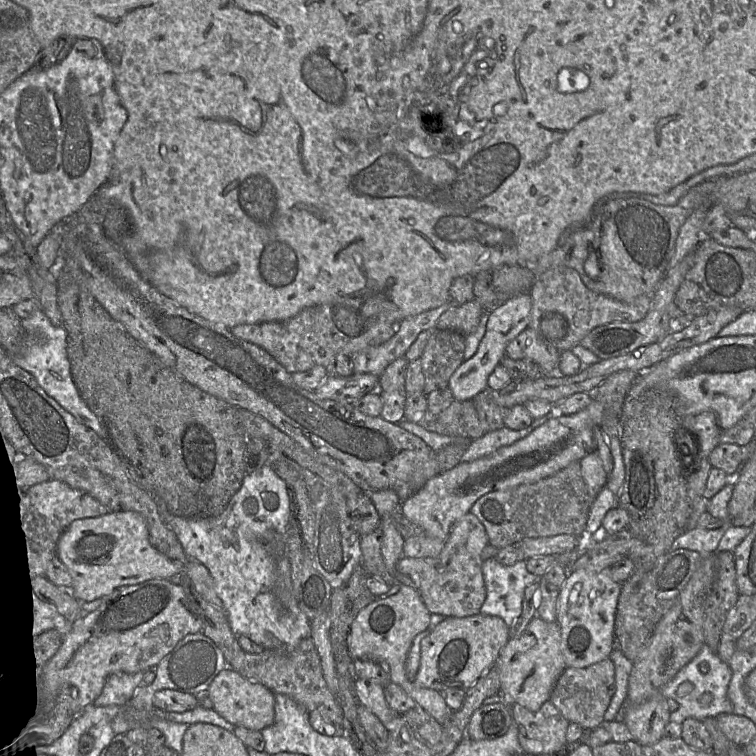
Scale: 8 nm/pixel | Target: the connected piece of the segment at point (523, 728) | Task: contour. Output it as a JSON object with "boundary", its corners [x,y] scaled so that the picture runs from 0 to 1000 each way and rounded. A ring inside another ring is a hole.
{"boundary":[[[725,926],[716,937],[704,942],[685,930],[677,930],[679,951],[687,962],[687,981],[689,991],[706,999],[726,999],[742,993],[750,981],[750,963],[753,954],[741,943],[737,935]]]}

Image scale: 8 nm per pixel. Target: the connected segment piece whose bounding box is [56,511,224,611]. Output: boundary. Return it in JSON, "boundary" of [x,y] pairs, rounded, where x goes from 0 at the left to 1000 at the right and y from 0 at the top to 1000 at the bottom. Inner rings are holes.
{"boundary":[[[143,677],[132,684],[97,689],[77,714],[74,737],[93,758],[93,783],[106,796],[134,792],[157,776],[200,766],[224,766],[231,759],[245,758],[258,780],[275,798],[296,808],[275,753],[257,741],[249,741],[242,747],[212,731],[198,718],[194,690],[183,677]]]}

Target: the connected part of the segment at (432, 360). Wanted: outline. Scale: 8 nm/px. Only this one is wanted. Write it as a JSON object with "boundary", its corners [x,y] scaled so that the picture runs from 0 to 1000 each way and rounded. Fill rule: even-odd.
{"boundary":[[[573,437],[557,470],[561,521],[594,511],[594,501],[614,478],[615,444],[597,437]]]}

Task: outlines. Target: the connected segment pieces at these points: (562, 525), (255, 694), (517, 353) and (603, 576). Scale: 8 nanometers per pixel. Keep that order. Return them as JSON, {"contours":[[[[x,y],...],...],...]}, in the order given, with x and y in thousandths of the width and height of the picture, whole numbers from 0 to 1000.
{"contours":[[[[759,610],[733,628],[710,638],[649,649],[635,657],[622,676],[640,694],[647,718],[661,726],[694,712],[739,706],[776,710],[775,694],[787,657],[778,649],[766,610]]],[[[299,882],[288,890],[279,902],[274,921],[280,929],[282,938],[310,962],[323,962],[345,968],[362,955],[364,919],[344,903],[328,899]]],[[[697,433],[669,459],[669,470],[680,476],[698,475],[709,480],[718,496],[739,495],[741,464],[721,454]]],[[[806,750],[794,757],[753,755],[739,779],[735,816],[742,832],[742,861],[750,882],[774,884],[804,869],[813,853],[813,816],[821,772],[813,770]]]]}

